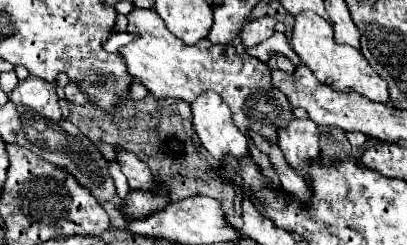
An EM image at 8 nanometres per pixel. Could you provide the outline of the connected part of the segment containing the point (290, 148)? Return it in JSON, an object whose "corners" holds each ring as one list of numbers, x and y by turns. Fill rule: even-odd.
{"corners":[[292,119,278,131,278,145,294,171,304,177,308,163,320,155,318,125,310,119]]}

